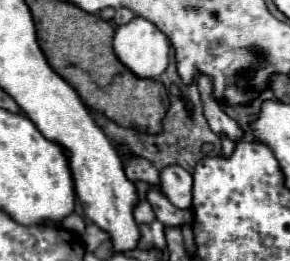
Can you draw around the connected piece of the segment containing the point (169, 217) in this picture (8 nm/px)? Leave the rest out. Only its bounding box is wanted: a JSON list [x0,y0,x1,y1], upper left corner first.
[147,189,193,227]

